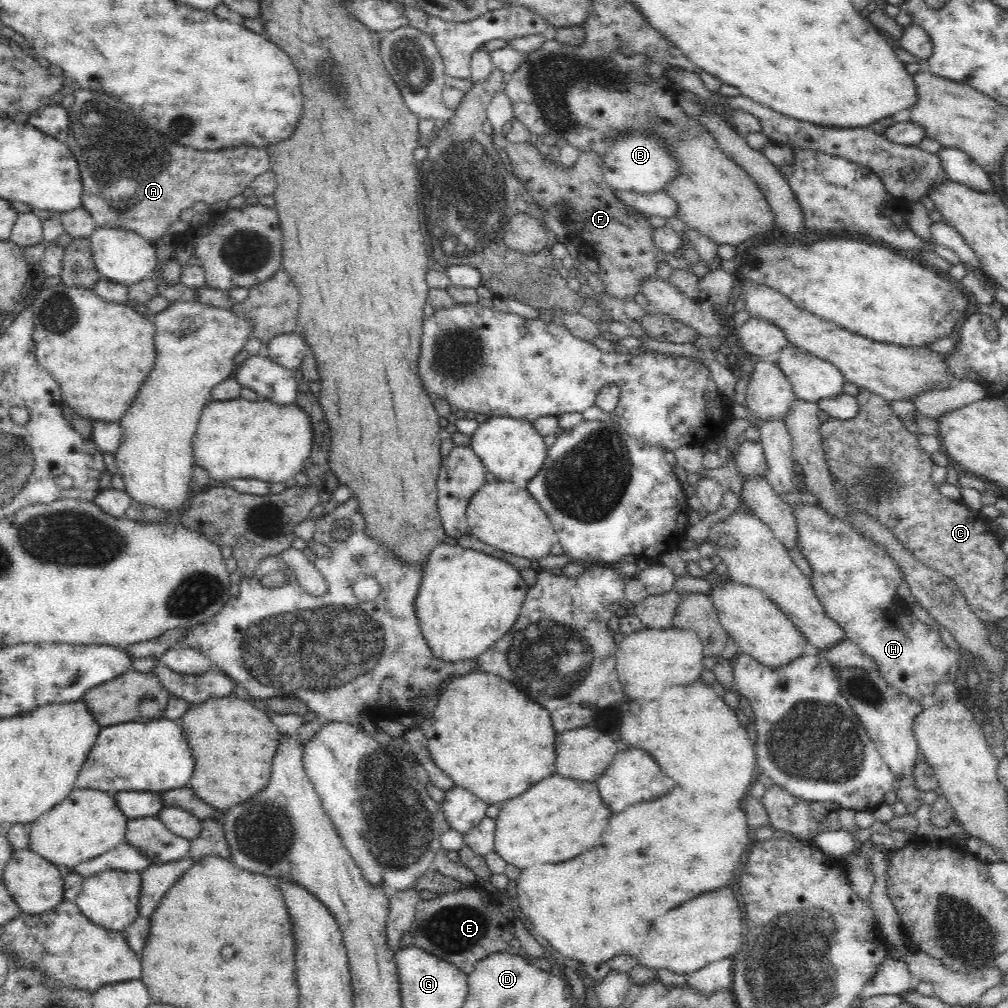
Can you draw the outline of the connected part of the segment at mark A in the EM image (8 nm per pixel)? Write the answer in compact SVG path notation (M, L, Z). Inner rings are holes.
M79 88L73 92L74 104L68 108L68 123L70 123L70 134L65 140L66 145L70 149L76 163L78 163L78 170L82 181L82 207L91 214L94 219L96 228L112 228L112 229L125 229L133 231L135 234L143 236L143 238L150 243L153 248L155 245L163 239L163 236L167 234L169 227L174 222L181 220L180 213L187 208L191 208L197 202L203 202L212 206L216 212L215 204L220 201L226 203L235 196L241 195L245 188L250 187L251 182L259 174L269 170L270 158L266 154L264 148L258 148L258 146L240 146L240 148L232 148L232 150L214 150L206 152L206 150L194 150L190 146L180 146L176 142L172 142L170 138L158 134L154 128L150 128L147 122L142 122L142 118L134 118L134 114L130 114L133 110L130 110L130 106L122 104L120 100L116 98L110 98L107 94L96 92L90 89Z

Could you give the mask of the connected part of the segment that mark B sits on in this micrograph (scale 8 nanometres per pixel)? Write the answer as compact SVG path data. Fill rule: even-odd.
M636 133L618 139L609 150L607 157L602 157L602 172L605 181L613 190L623 190L644 194L662 191L662 186L674 178L676 161L670 159L668 151L660 145L658 139L646 133Z

